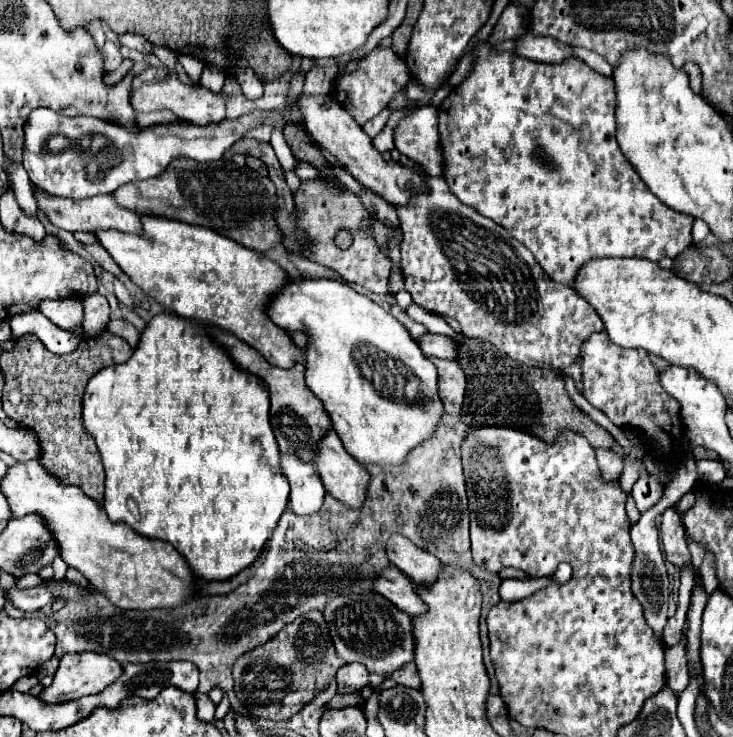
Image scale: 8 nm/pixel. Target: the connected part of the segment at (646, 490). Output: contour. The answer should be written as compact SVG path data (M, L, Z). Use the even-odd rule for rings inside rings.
M643 475L635 485L631 494L636 502L639 513L645 513L645 509L653 507L661 495L663 495L663 485L653 477L653 475Z

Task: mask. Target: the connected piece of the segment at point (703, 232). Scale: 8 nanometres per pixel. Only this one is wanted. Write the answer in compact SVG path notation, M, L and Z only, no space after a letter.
M695 219L695 223L693 223L693 243L695 243L695 245L701 243L701 241L707 237L707 233L709 233L707 223L701 221L701 219Z

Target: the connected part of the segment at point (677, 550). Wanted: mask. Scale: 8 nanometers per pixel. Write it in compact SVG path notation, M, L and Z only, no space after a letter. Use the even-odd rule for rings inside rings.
M667 509L661 517L661 543L667 559L681 567L683 563L691 563L687 541L685 541L685 527L681 523L681 515L675 509Z

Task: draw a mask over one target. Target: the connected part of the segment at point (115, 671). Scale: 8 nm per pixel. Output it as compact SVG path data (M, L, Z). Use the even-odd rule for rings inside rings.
M93 651L65 653L59 659L59 667L55 671L51 687L43 689L41 699L47 703L63 703L63 701L85 697L85 695L97 695L97 693L105 691L105 687L109 687L109 683L115 683L121 677L121 671L123 671L121 663L117 663L109 655L101 655L101 653L93 653Z

